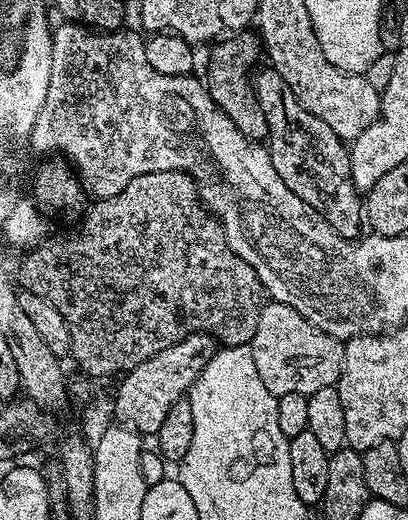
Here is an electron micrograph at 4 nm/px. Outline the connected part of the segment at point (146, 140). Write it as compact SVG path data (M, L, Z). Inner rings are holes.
M65 21L61 25L60 27L57 25L52 32L50 88L46 88L46 104L42 104L42 112L38 112L38 120L34 120L34 132L30 146L35 153L36 150L40 154L48 154L51 150L57 150L58 153L65 154L65 156L60 156L63 156L75 167L81 187L87 193L89 190L93 194L91 196L93 199L118 196L118 192L122 192L122 188L126 188L126 184L130 184L130 180L134 180L146 172L162 172L160 166L172 166L172 158L176 158L176 150L172 150L172 146L168 146L168 106L164 106L164 102L168 102L168 94L180 94L180 86L196 86L200 78L196 76L166 76L162 72L154 72L154 68L150 68L150 60L146 60L145 39L139 38L134 31L128 30L128 28L93 32L89 27L74 22Z

